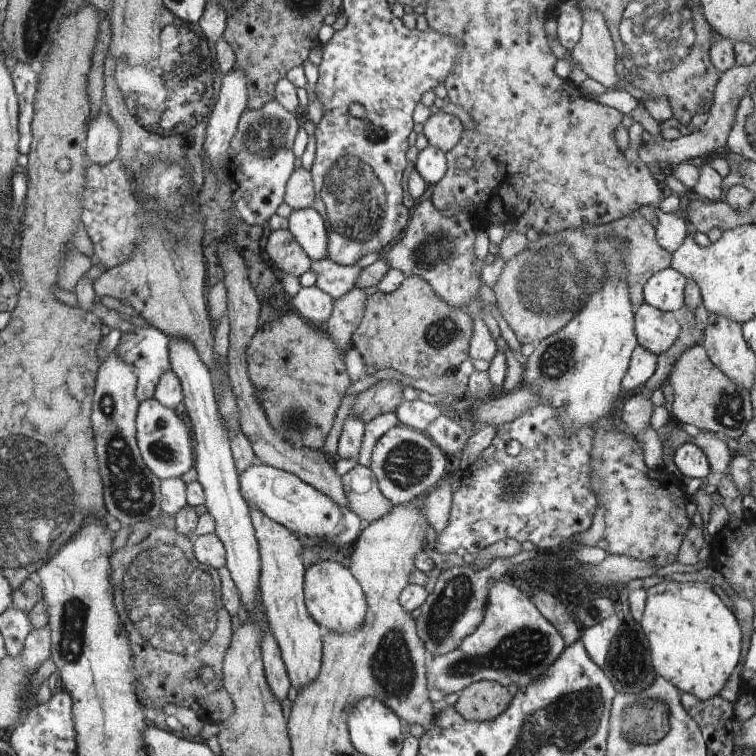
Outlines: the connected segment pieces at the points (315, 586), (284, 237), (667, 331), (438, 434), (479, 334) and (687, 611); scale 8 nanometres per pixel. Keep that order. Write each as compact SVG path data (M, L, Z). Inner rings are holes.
M318 560L305 570L305 602L310 602L310 614L318 626L336 634L354 634L366 619L366 597L361 583L344 562Z
M286 229L272 231L264 249L280 270L299 278L310 270L311 258Z
M642 304L637 312L638 342L655 355L668 352L681 333L681 326L672 311Z
M440 415L428 426L427 433L446 454L458 457L465 448L471 431L460 418Z
M473 300L469 304L468 313L474 321L474 330L470 340L470 356L471 358L483 358L486 362L491 362L498 348L496 340L494 340L488 324L481 318L481 308L479 304Z
M666 580L647 590L646 608L642 617L644 634L649 640L652 666L658 676L673 683L682 693L693 694L697 699L708 700L718 695L724 682L730 678L740 658L740 626L732 610L703 582L677 582Z

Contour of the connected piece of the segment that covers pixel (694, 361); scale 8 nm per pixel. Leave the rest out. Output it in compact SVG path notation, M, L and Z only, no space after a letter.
M696 345L675 362L668 383L674 390L670 408L675 418L686 425L712 431L734 441L744 435L744 428L752 420L751 392L726 378L722 369L710 358L704 345Z

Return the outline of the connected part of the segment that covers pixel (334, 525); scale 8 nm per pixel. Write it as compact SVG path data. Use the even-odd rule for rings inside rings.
M253 464L246 472L242 472L240 478L241 493L249 504L254 504L258 510L262 510L268 518L282 524L288 530L302 537L325 538L323 544L334 548L351 548L357 538L364 532L365 523L354 511L347 506L338 506L332 498L317 487L310 486L298 478L297 474L277 469L270 465Z

